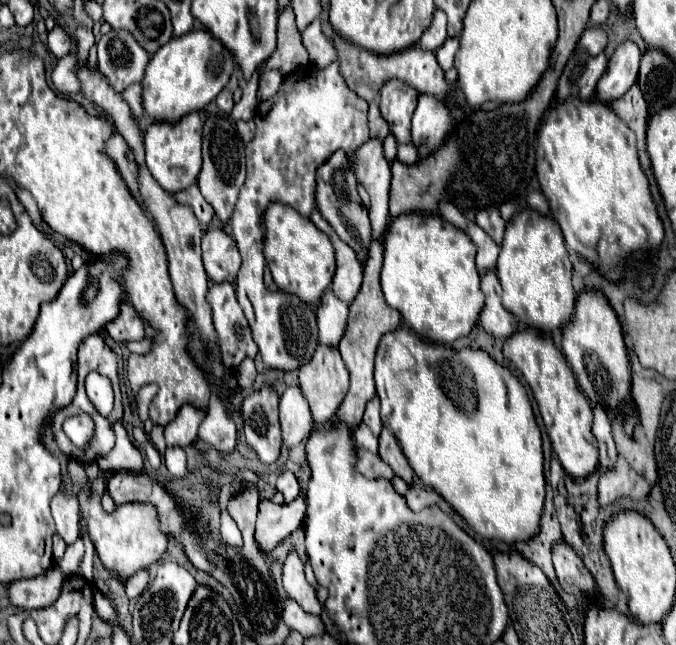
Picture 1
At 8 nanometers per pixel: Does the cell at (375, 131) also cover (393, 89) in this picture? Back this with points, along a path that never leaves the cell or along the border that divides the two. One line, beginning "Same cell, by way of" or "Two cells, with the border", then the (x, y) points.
Two cells, with the border (378, 99), (380, 105), (380, 114), (382, 114), (382, 118), (384, 118), (384, 120), (388, 122), (388, 128), (390, 128), (391, 133)

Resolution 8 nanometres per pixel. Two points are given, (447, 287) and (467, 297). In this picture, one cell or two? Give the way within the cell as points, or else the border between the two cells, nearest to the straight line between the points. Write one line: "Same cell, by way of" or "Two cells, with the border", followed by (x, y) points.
Same cell, by way of (457, 293)

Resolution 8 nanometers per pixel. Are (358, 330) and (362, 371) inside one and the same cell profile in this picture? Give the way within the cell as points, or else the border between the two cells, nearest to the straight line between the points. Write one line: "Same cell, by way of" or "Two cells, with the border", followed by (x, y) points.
Same cell, by way of (361, 371)

